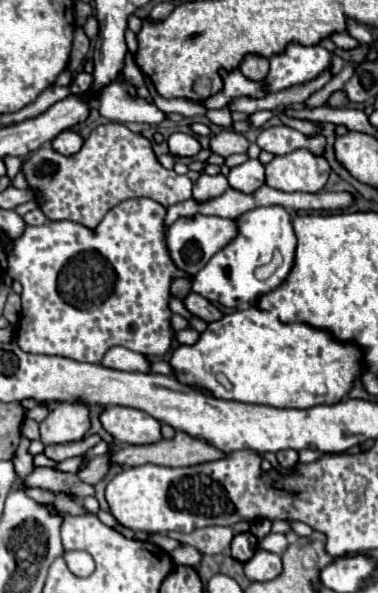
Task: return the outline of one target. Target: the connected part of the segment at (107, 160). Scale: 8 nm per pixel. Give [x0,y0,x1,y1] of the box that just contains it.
[24,122,200,228]

